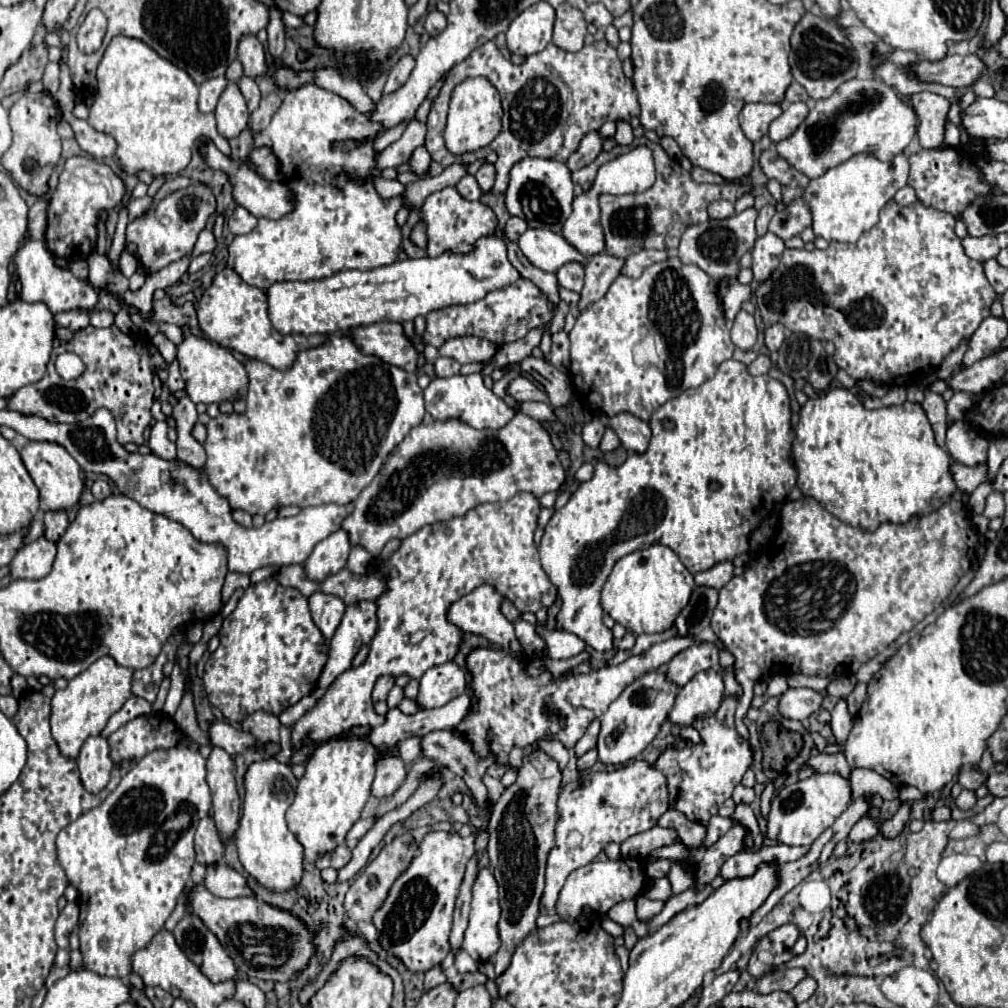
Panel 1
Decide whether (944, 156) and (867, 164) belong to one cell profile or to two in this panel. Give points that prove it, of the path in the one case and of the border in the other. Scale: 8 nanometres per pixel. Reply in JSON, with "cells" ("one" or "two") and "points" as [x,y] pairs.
{"cells":"two","points":[[907,154],[907,159],[910,165],[907,185]]}

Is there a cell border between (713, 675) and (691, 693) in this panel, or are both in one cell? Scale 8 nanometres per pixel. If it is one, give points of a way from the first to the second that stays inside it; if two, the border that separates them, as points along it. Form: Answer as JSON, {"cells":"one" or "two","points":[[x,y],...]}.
{"cells":"one","points":[[704,692]]}

